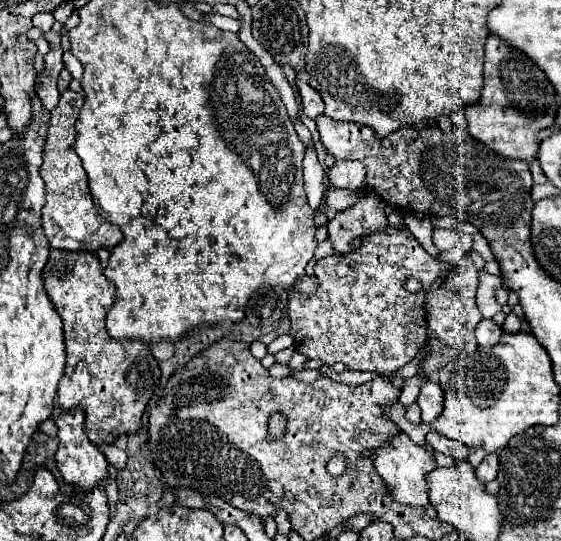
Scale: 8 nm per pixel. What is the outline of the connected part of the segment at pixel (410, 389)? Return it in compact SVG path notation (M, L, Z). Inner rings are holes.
M414 375L414 377L410 377L410 379L404 381L404 385L402 385L402 389L400 389L400 403L402 403L404 407L408 407L408 405L412 405L412 403L416 401L418 391L420 391L420 387L422 387L424 381L426 381L426 379L424 379L422 375Z

